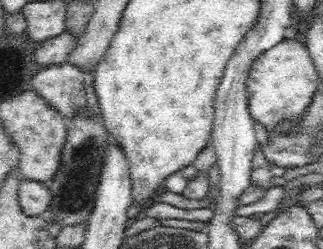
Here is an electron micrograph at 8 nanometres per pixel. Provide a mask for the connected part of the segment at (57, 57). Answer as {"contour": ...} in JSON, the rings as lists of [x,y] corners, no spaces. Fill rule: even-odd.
{"contour":[[[65,31],[59,36],[42,41],[33,53],[34,60],[41,66],[60,66],[68,61],[71,51],[76,47],[76,40],[77,36]]]}

